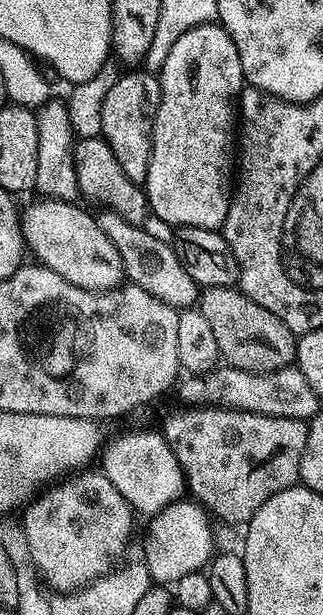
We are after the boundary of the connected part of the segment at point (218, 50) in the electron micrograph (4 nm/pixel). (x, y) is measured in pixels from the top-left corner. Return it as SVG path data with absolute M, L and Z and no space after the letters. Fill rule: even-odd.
M206 22L203 26L192 28L172 44L172 52L168 52L168 60L164 60L160 71L162 84L162 103L158 106L156 120L154 121L154 143L152 144L152 156L148 164L148 176L144 183L146 198L150 202L151 215L162 222L167 222L171 228L191 226L192 228L208 228L218 230L224 224L228 216L228 208L232 197L232 162L230 166L230 153L236 150L236 103L244 89L244 79L240 68L240 52L236 52L236 44L232 36L228 34L225 26Z

